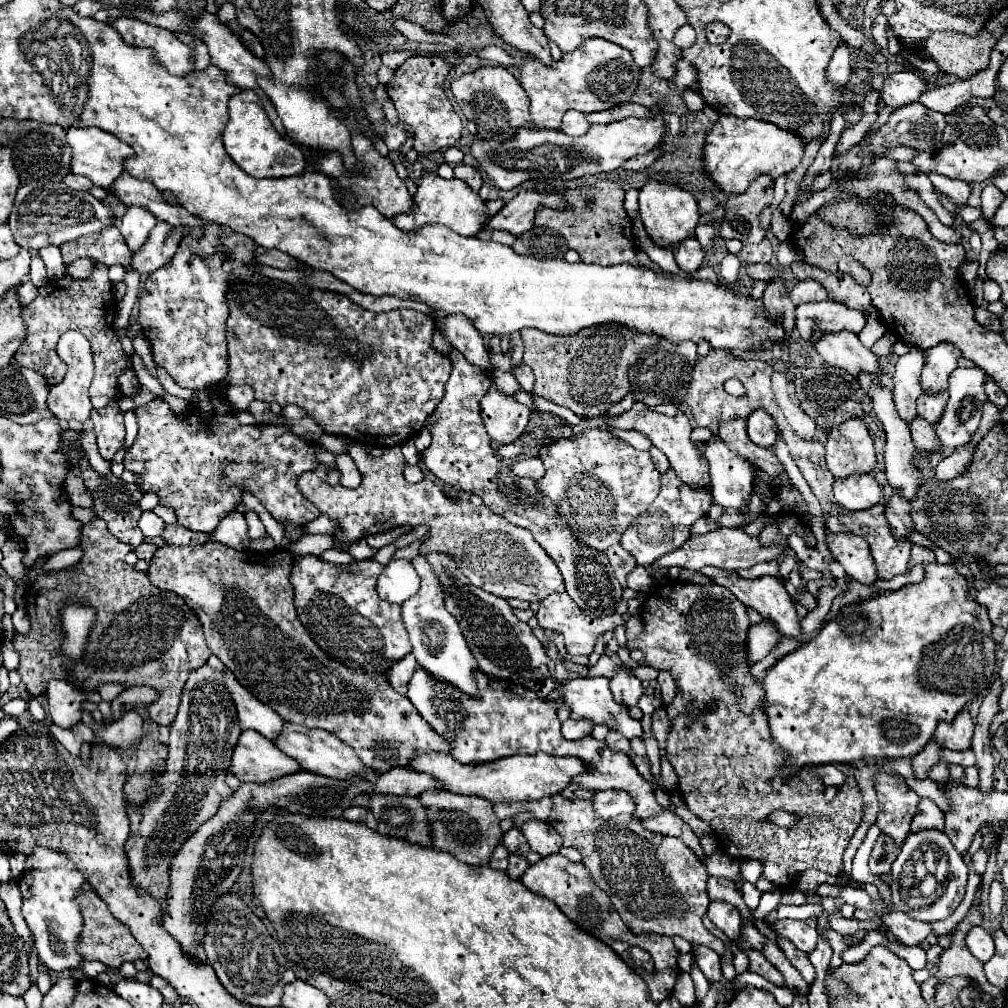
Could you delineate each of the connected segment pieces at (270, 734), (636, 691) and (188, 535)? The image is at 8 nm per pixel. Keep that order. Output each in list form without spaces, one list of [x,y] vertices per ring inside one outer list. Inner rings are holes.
[[[229,671],[225,673],[225,687],[229,687],[229,693],[233,695],[243,731],[255,729],[269,741],[275,741],[281,735],[285,721],[271,707],[259,703],[249,691],[245,691]]]
[[[619,667],[617,675],[611,679],[611,693],[617,703],[625,707],[635,707],[645,689],[641,687],[641,681],[629,673],[627,667]]]
[[[173,523],[173,525],[165,525],[161,539],[165,539],[169,545],[199,545],[199,543],[207,543],[209,535],[193,533],[189,529],[181,527],[179,523]]]

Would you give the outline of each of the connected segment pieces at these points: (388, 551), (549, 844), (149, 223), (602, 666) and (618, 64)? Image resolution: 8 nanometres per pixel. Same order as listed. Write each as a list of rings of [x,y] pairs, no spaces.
[[[389,544],[381,549],[378,550],[377,554],[372,558],[373,560],[381,563],[383,566],[387,565],[392,556],[394,555],[396,551],[395,544]]]
[[[531,819],[531,823],[525,823],[525,827],[521,829],[529,847],[539,853],[541,857],[549,857],[561,851],[563,841],[561,835],[557,835],[557,831],[553,831],[545,821],[539,819]]]
[[[127,207],[127,213],[121,219],[121,235],[125,237],[125,243],[133,253],[137,253],[145,245],[155,223],[157,219],[143,207]]]
[[[603,653],[601,655],[601,659],[599,659],[599,663],[593,667],[593,669],[587,669],[587,673],[593,677],[607,677],[607,679],[611,679],[613,677],[613,673],[615,673],[615,663],[617,663],[617,659],[613,661],[607,653]]]
[[[585,39],[585,45],[581,45],[577,51],[565,53],[563,59],[553,63],[551,67],[537,63],[537,59],[533,57],[525,57],[523,65],[519,65],[519,81],[531,99],[531,115],[539,129],[559,129],[561,117],[569,109],[575,109],[581,113],[593,113],[593,111],[605,111],[607,107],[615,107],[619,103],[627,103],[633,91],[637,89],[639,75],[641,75],[641,69],[633,65],[631,53],[605,39]]]

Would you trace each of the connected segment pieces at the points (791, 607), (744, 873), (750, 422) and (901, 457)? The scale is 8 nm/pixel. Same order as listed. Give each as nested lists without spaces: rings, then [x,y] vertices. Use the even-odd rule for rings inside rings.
[[[703,567],[701,569],[703,575],[711,577],[711,581],[715,581],[717,585],[723,585],[727,587],[745,607],[751,607],[755,609],[763,619],[769,619],[773,621],[775,629],[785,635],[785,637],[793,637],[793,639],[799,639],[801,641],[801,621],[795,613],[795,603],[791,601],[787,589],[783,587],[783,583],[777,579],[777,577],[769,577],[769,575],[763,575],[759,579],[741,579],[737,577],[735,573],[727,573],[727,571],[721,571],[721,569],[715,569],[715,567]]]
[[[743,859],[741,861],[741,877],[749,883],[755,883],[763,873],[763,865],[755,859]]]
[[[757,409],[747,417],[747,435],[759,447],[773,447],[777,441],[777,425],[769,413]]]
[[[861,375],[859,379],[861,387],[871,395],[873,403],[875,403],[875,413],[877,413],[877,419],[881,421],[883,429],[885,429],[885,435],[887,435],[887,445],[885,445],[885,475],[887,475],[887,481],[891,487],[895,487],[899,491],[899,495],[907,501],[913,501],[917,497],[917,491],[919,487],[923,485],[923,473],[921,469],[913,467],[913,457],[915,457],[915,445],[911,441],[911,433],[909,433],[909,427],[903,423],[903,419],[899,419],[897,411],[895,411],[895,405],[893,405],[893,393],[887,391],[885,387],[879,387],[875,385],[867,375]]]

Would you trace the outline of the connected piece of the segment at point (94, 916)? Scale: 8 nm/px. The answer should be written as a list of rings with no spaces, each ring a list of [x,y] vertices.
[[[83,891],[77,897],[77,903],[81,903],[81,911],[83,911],[83,935],[81,935],[81,943],[77,945],[77,949],[81,951],[81,955],[89,961],[101,961],[107,967],[119,969],[125,961],[135,961],[135,959],[147,959],[145,949],[133,939],[131,931],[127,925],[121,925],[121,921],[117,921],[111,911],[107,909],[107,903],[103,899],[99,899],[99,895],[95,895],[93,891]]]

